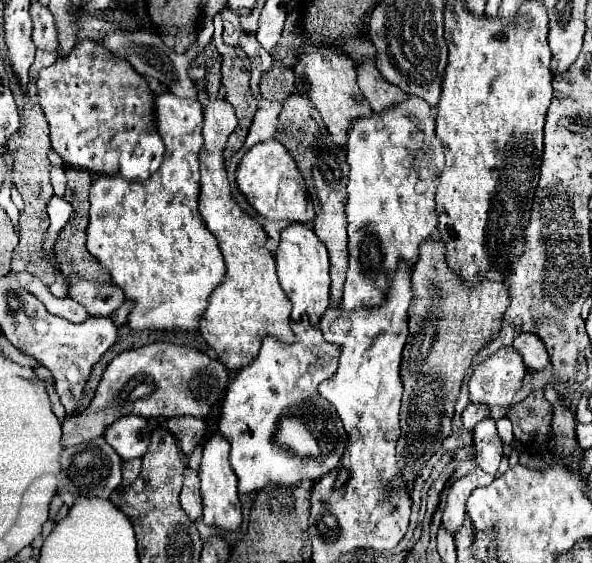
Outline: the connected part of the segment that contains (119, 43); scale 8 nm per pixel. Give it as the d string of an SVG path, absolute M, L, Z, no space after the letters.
M139 30L139 32L111 32L111 34L101 36L97 40L103 46L109 46L109 50L113 52L113 56L125 58L143 76L151 76L151 78L159 80L159 84L163 84L171 94L175 94L179 98L187 98L187 100L197 100L197 86L195 86L195 82L187 74L187 68L189 68L191 60L199 54L197 50L191 50L189 48L187 52L177 54L177 52L173 52L171 48L167 48L163 44L163 40L159 38L159 34L149 32L149 30Z

